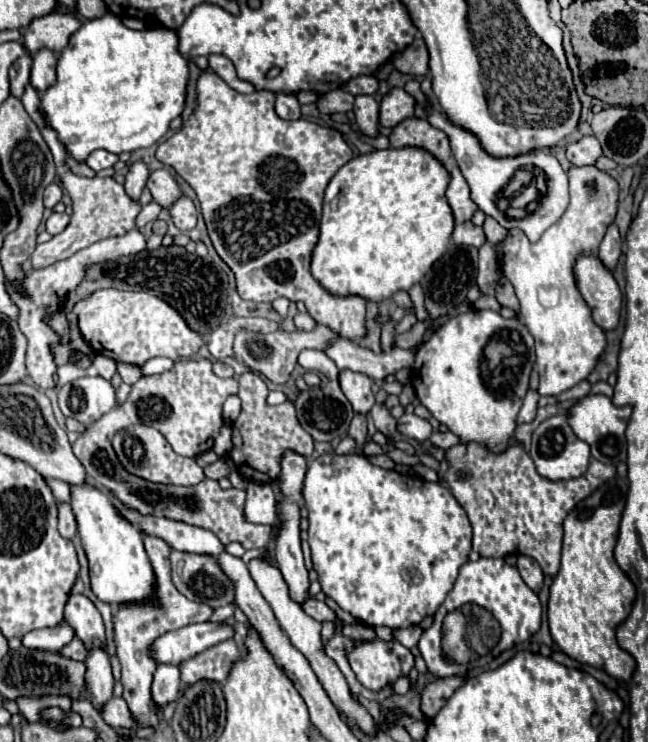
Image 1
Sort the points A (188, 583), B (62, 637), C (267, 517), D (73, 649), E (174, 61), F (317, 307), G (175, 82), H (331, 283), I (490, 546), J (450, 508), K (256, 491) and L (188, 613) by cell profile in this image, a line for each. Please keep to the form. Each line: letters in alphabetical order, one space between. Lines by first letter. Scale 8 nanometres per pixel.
A
B
C K
D
E G
F
H
I
J
L

